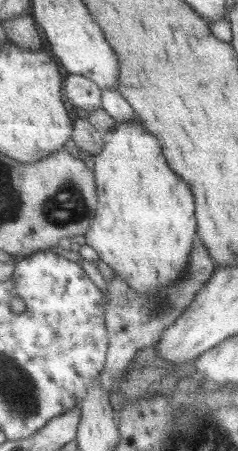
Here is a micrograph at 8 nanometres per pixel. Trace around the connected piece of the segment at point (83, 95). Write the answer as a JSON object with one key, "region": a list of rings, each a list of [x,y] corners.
{"region":[[[71,74],[66,81],[65,91],[76,107],[85,109],[89,113],[99,110],[104,105],[104,90],[99,83],[83,75]]]}

